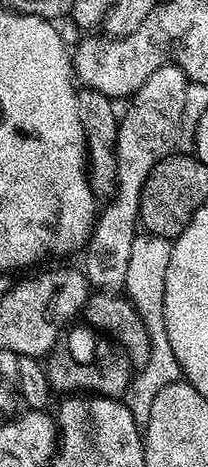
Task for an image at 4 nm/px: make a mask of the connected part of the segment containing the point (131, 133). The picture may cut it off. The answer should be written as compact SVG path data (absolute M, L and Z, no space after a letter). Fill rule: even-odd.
M163 63L127 100L116 134L116 191L103 204L92 227L92 235L82 248L82 270L89 284L96 289L120 289L126 281L130 247L138 234L142 185L150 177L150 169L177 150L180 138L182 109L186 105L189 85L186 73L176 63Z

